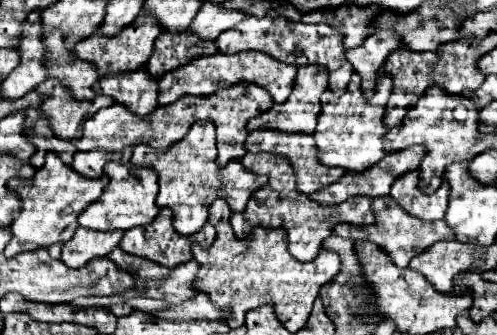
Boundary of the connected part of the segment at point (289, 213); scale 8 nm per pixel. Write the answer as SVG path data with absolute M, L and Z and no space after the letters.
M245 154L241 160L245 170L253 174L265 174L269 182L251 196L243 214L231 216L231 226L239 240L247 238L255 226L283 228L287 232L287 248L291 256L299 262L311 262L319 254L321 242L333 234L337 224L347 222L353 226L367 226L375 220L371 214L371 202L365 198L349 198L339 206L319 206L317 202L311 202L309 196L295 194L295 172L291 166L287 166L287 162L283 162L283 158L275 158L275 154Z

